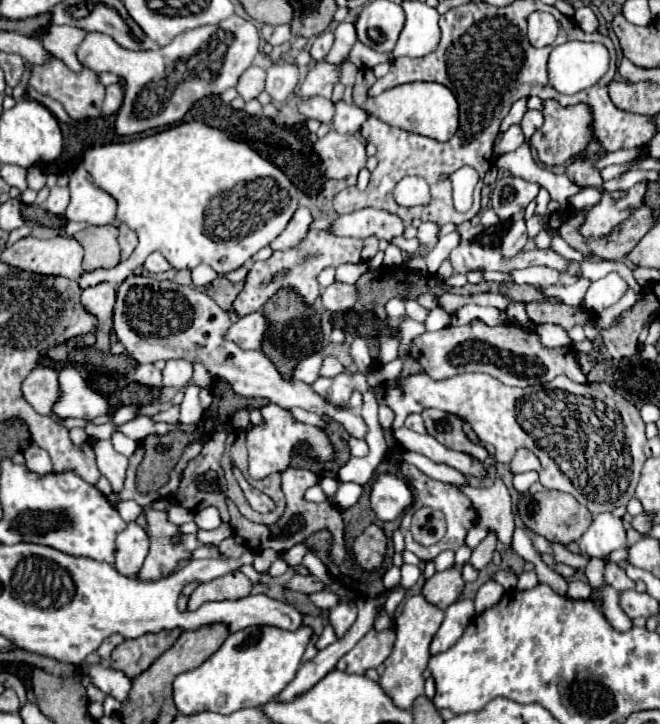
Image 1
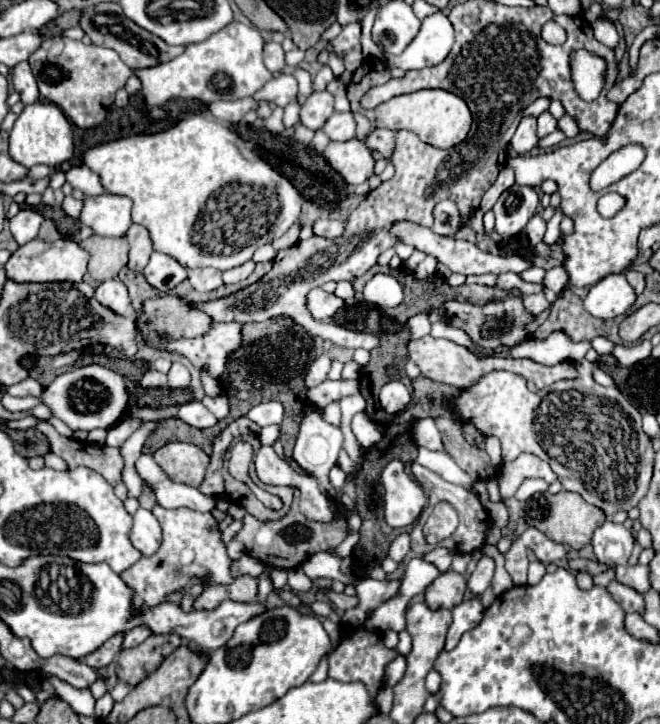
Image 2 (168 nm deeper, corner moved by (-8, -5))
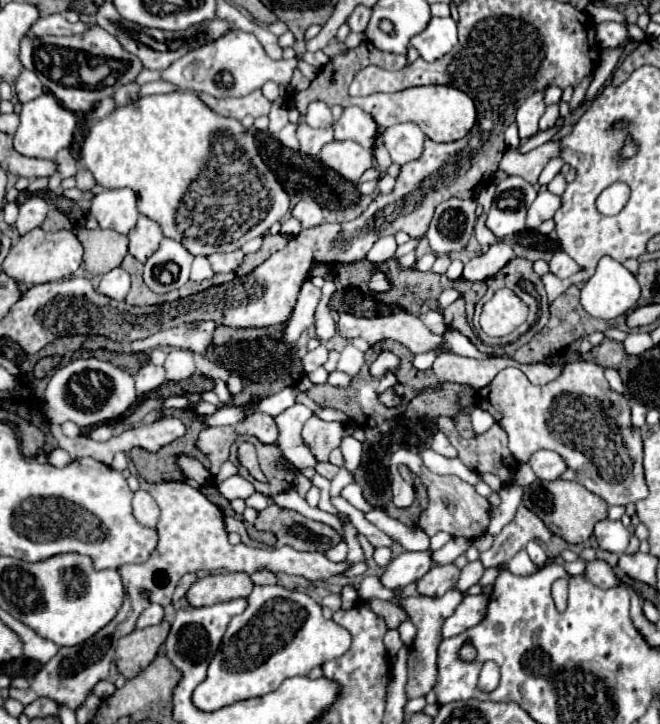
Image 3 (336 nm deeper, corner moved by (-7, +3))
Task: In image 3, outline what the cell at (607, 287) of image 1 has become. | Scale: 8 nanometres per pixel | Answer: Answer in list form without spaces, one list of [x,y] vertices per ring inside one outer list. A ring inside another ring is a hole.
[[[603,256],[591,280],[581,288],[581,306],[595,318],[611,320],[637,306],[639,284],[617,260]]]

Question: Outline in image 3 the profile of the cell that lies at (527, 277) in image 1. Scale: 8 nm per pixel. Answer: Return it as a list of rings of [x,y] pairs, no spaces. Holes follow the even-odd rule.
[[[555,252],[555,256],[549,262],[549,268],[551,268],[551,274],[555,274],[557,278],[569,278],[571,274],[575,274],[579,270],[575,260],[571,256],[567,256],[565,252]]]

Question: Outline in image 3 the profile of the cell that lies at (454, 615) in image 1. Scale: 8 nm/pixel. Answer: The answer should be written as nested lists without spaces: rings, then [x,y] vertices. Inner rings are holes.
[[[465,594],[461,604],[457,606],[457,610],[453,612],[453,616],[449,616],[443,624],[443,638],[457,636],[457,634],[465,632],[467,628],[477,626],[483,620],[485,610],[487,610],[487,596]]]

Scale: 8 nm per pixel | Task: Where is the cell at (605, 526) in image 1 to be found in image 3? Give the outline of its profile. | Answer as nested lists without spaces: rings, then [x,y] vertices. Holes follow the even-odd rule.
[[[601,520],[595,524],[595,538],[601,550],[623,554],[629,544],[629,530],[623,526],[621,520]]]

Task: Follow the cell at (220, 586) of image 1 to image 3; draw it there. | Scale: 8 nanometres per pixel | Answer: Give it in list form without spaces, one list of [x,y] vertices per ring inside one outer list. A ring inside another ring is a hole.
[[[225,572],[209,574],[199,578],[187,592],[191,606],[213,606],[217,602],[227,602],[235,598],[247,598],[253,590],[253,582],[247,572]]]

